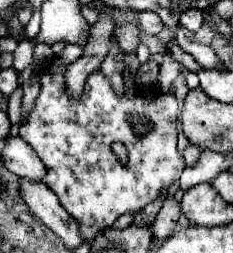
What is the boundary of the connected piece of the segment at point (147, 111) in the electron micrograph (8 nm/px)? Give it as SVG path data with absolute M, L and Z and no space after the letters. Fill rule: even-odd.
M49 65L41 71L41 95L37 97L35 109L31 111L29 119L19 127L19 137L31 145L31 149L41 157L47 165L49 173L45 177L45 185L55 191L61 205L79 221L81 233L85 237L95 237L99 231L113 225L125 213L139 213L143 207L153 203L163 189L169 189L173 181L179 179L181 171L185 169L183 155L177 151L177 113L179 105L177 99L171 95L157 95L157 103L145 105L141 97L129 101L127 97L119 99L111 87L111 83L99 73L91 73L85 81L85 91L79 101L67 97L63 91L63 71L57 75L49 75ZM129 115L141 115L151 121L153 129L145 135L137 135L133 125L127 121ZM113 143L123 143L127 147L127 163L119 163L117 155L111 151Z

